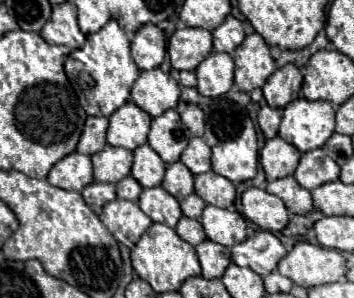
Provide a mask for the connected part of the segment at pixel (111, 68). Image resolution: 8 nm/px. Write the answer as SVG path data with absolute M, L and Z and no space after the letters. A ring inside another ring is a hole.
M109 20L99 32L87 34L85 46L73 50L65 60L65 72L89 116L111 116L129 100L131 86L139 76L139 68L129 54L129 38L115 20Z

